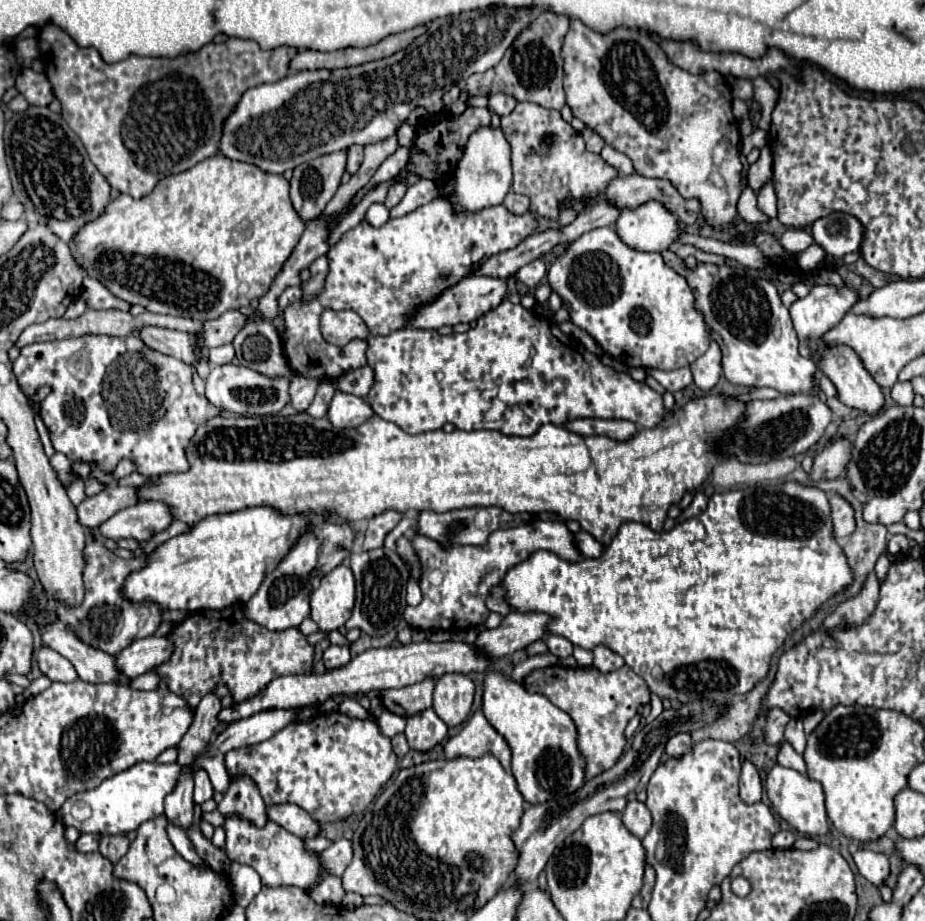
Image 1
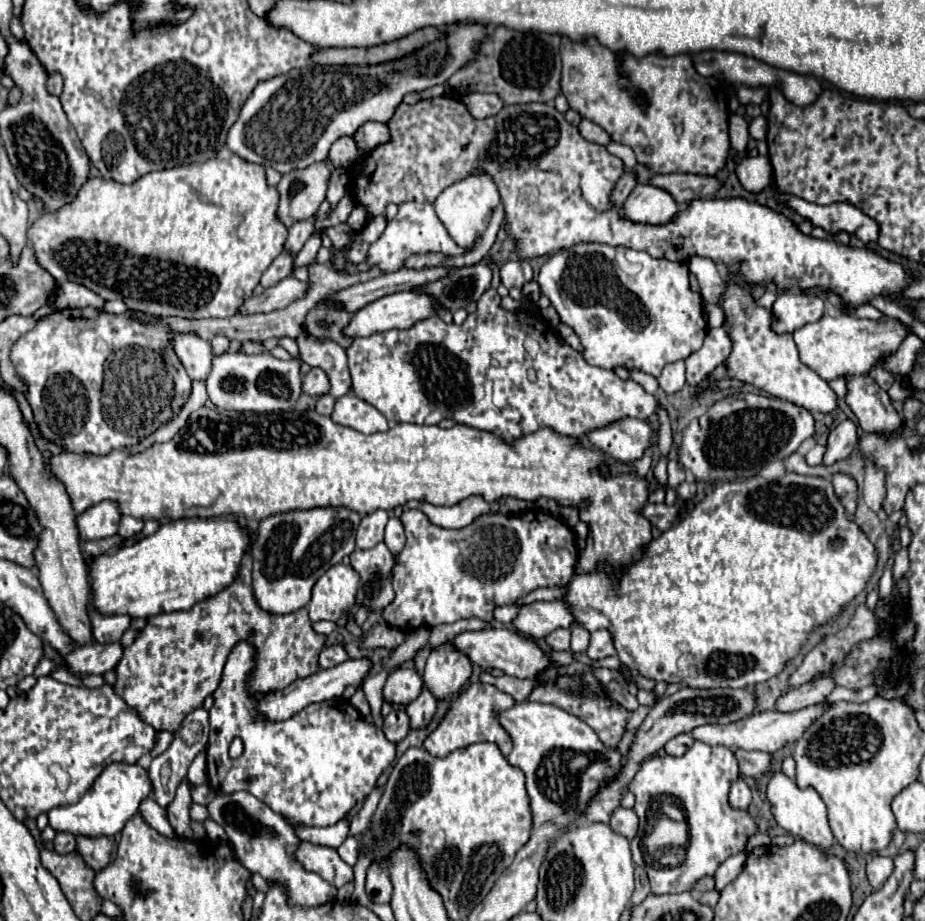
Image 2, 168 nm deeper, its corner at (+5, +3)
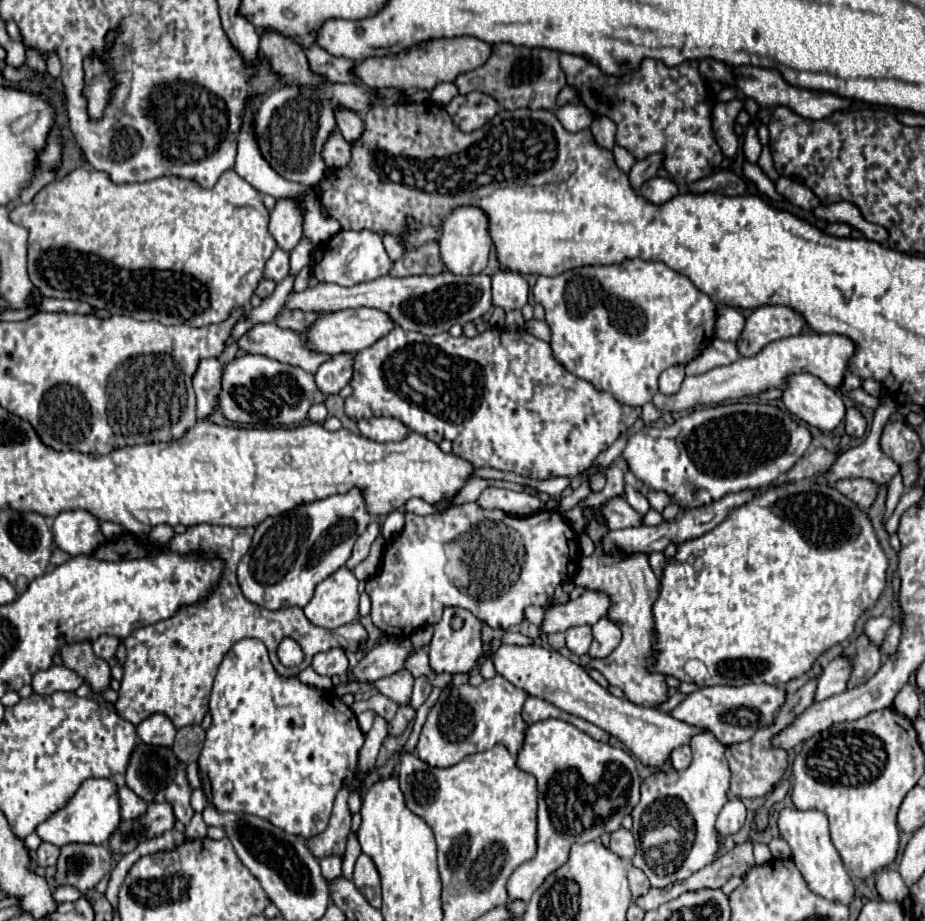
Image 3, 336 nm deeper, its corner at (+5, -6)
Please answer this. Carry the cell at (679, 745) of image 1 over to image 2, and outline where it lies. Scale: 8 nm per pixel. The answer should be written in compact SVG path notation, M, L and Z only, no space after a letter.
M682 733L682 735L676 735L674 739L670 739L670 741L664 745L664 749L666 749L668 755L684 755L684 753L692 747L692 743L694 743L692 735Z

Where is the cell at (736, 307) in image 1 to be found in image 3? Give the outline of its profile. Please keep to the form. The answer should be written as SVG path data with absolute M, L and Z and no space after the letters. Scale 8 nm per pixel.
M796 374L788 380L790 386L784 390L782 400L802 422L820 428L822 432L832 432L844 420L846 406L834 388L810 374Z

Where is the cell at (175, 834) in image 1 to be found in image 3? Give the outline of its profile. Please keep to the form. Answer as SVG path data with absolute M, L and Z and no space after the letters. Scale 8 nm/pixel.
M120 786L116 796L120 800L122 818L138 818L140 814L144 814L146 802L140 802L140 798L136 798L136 794L132 794L132 790L128 790L128 786Z

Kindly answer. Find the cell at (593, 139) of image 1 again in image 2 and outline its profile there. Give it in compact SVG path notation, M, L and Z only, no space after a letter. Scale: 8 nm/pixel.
M582 119L582 121L580 121L578 131L580 131L580 135L582 135L586 141L590 141L590 143L598 143L598 145L610 143L608 133L604 133L604 129L600 129L596 123L592 123L592 121L588 121L588 119Z

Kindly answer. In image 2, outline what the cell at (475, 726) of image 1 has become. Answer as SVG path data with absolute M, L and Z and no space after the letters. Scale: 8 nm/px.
M474 683L470 685L464 693L460 693L458 697L454 697L450 711L446 713L444 721L436 727L434 733L430 733L430 737L424 741L426 751L430 751L436 757L446 757L448 753L452 753L454 749L460 747L468 747L472 743L496 743L502 751L504 757L508 757L508 753L512 751L512 741L510 735L500 727L496 715L508 707L514 705L514 699L502 691L498 691L494 685L486 685L486 683Z

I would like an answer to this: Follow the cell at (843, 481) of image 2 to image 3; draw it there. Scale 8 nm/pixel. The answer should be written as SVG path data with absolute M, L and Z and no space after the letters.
M850 478L850 480L836 482L836 488L844 496L852 498L852 502L856 502L862 510L868 510L874 504L880 486L872 480L866 480L866 478Z

